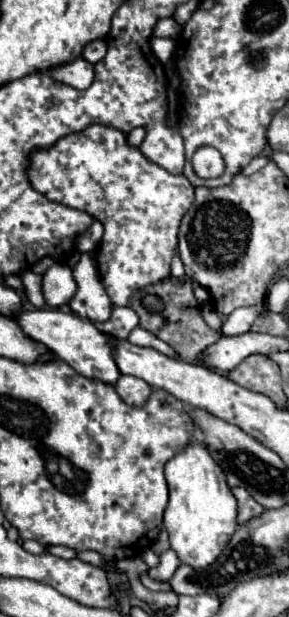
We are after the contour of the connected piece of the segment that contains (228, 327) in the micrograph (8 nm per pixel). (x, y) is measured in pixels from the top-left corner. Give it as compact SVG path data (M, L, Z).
M267 300L255 304L255 306L247 306L247 308L237 308L235 312L231 312L223 324L223 332L227 336L237 336L243 334L251 328L251 324L265 312Z

